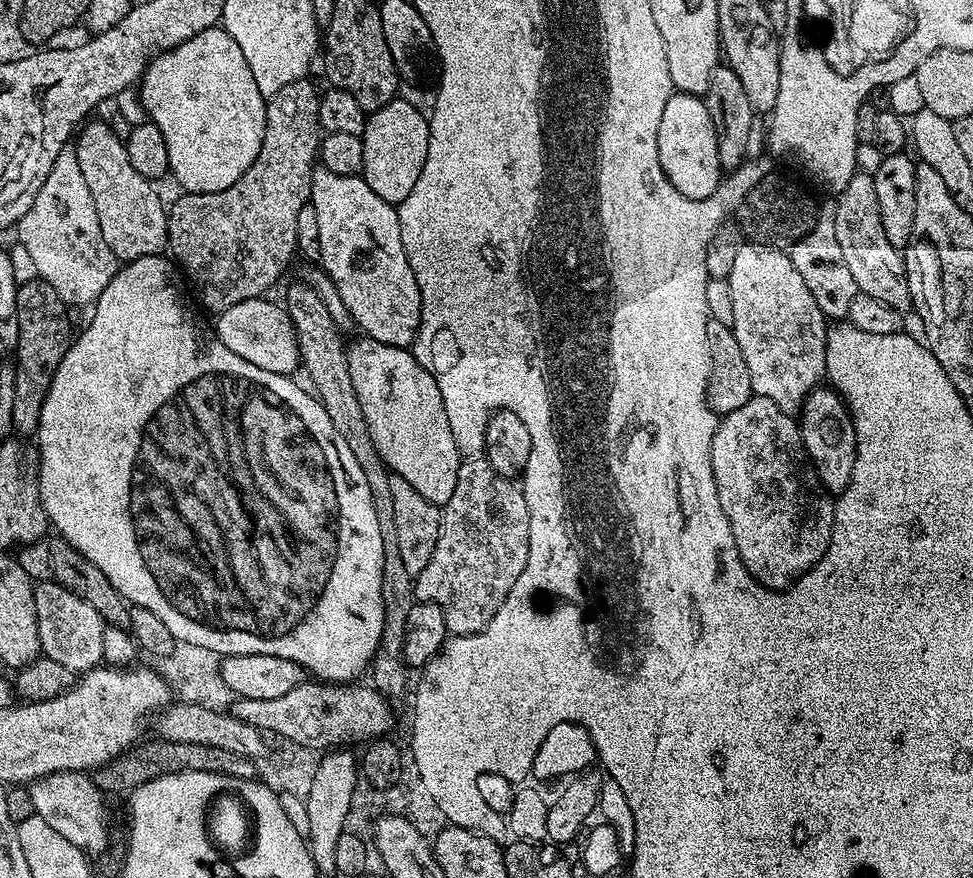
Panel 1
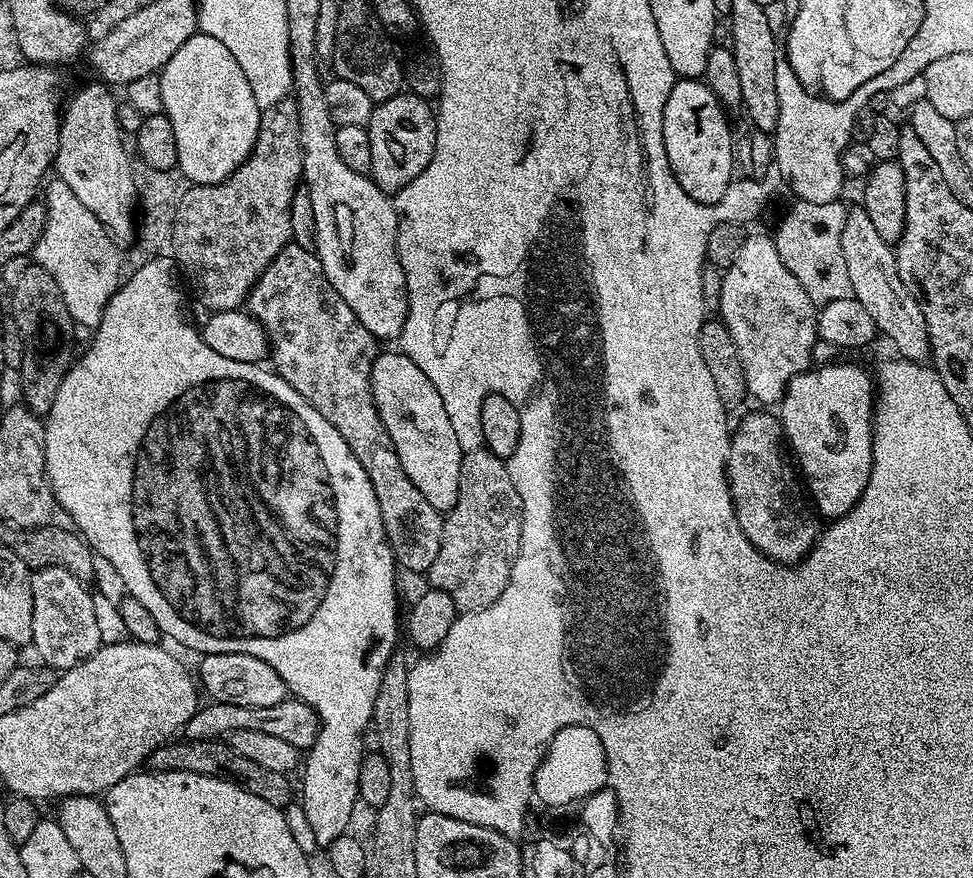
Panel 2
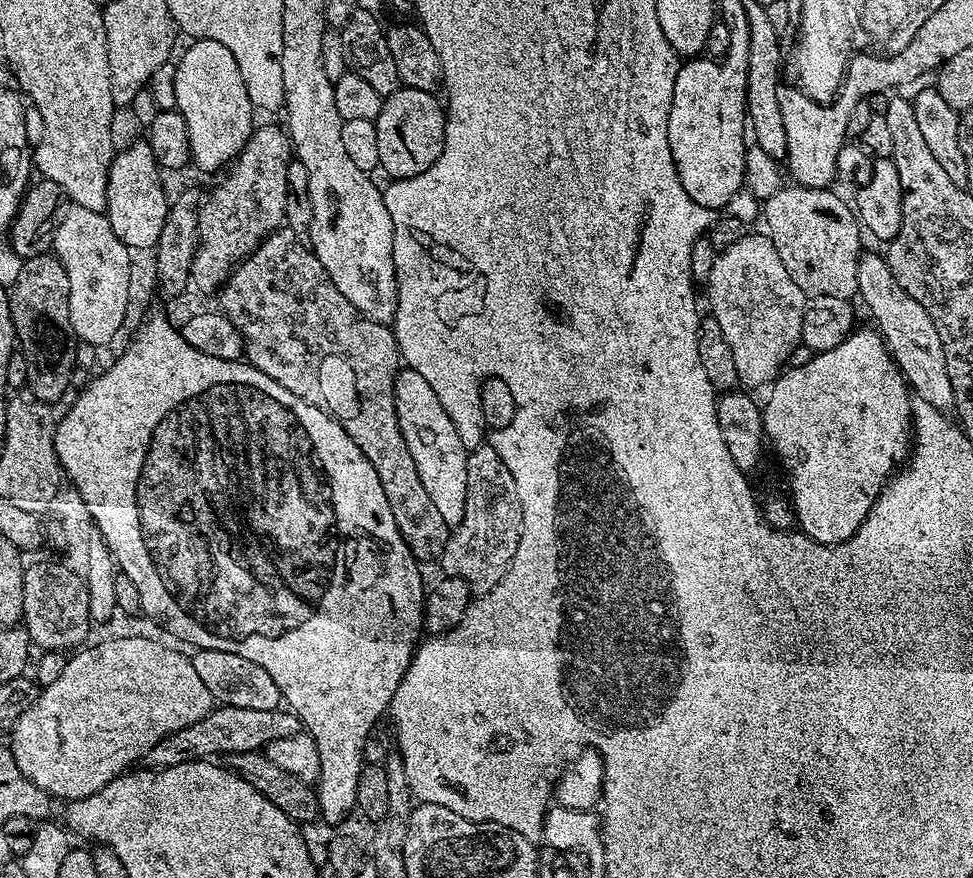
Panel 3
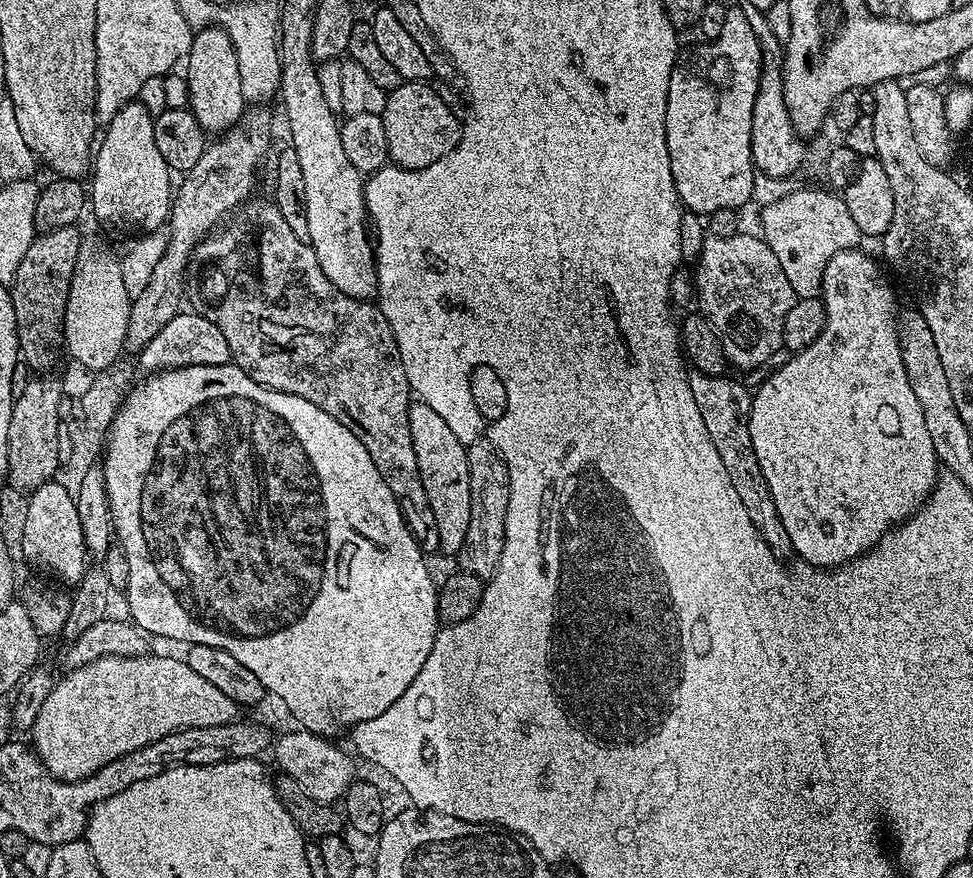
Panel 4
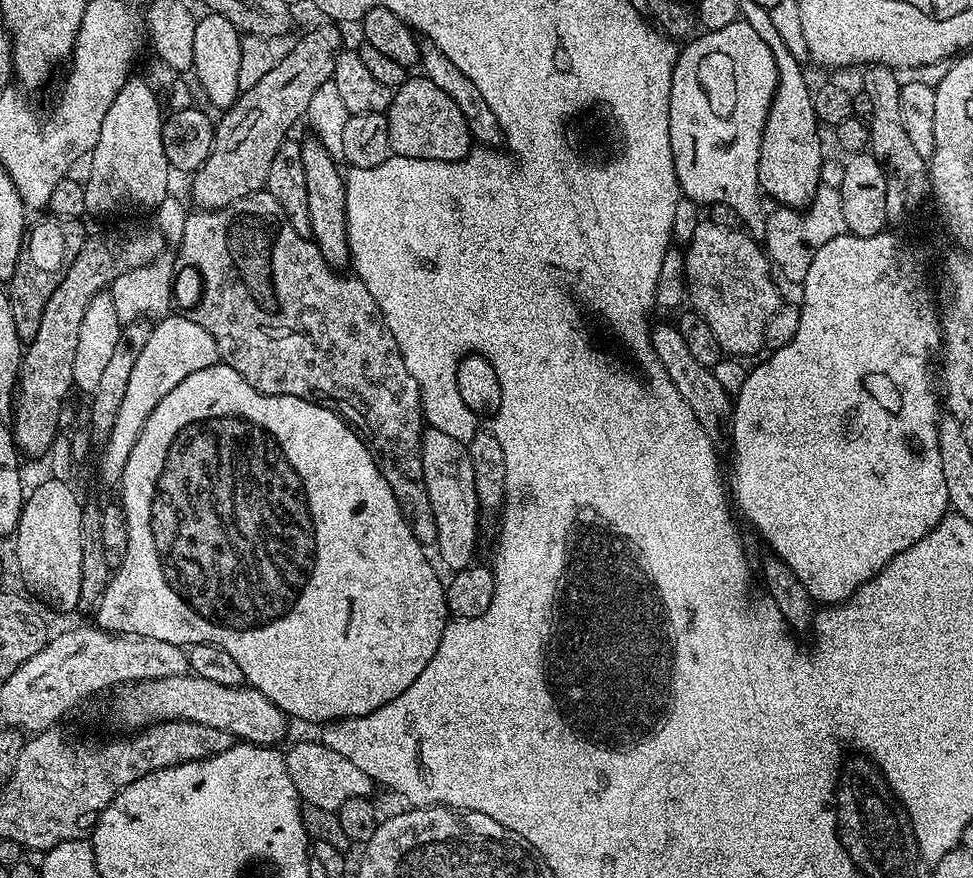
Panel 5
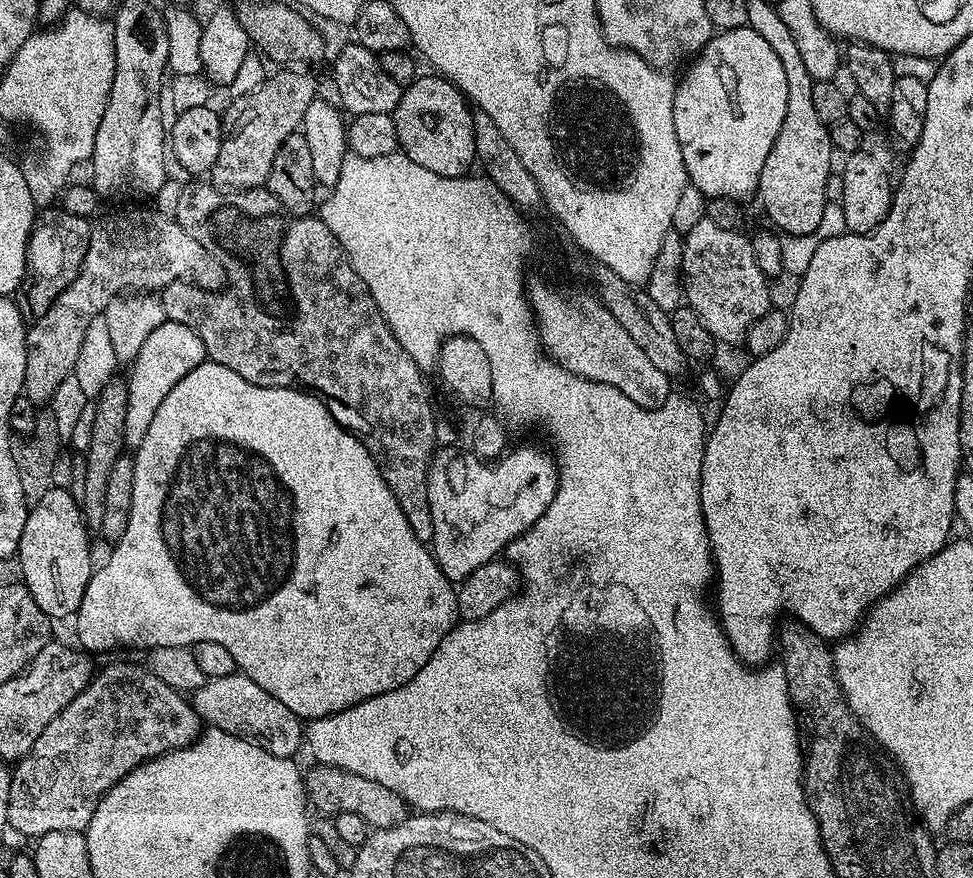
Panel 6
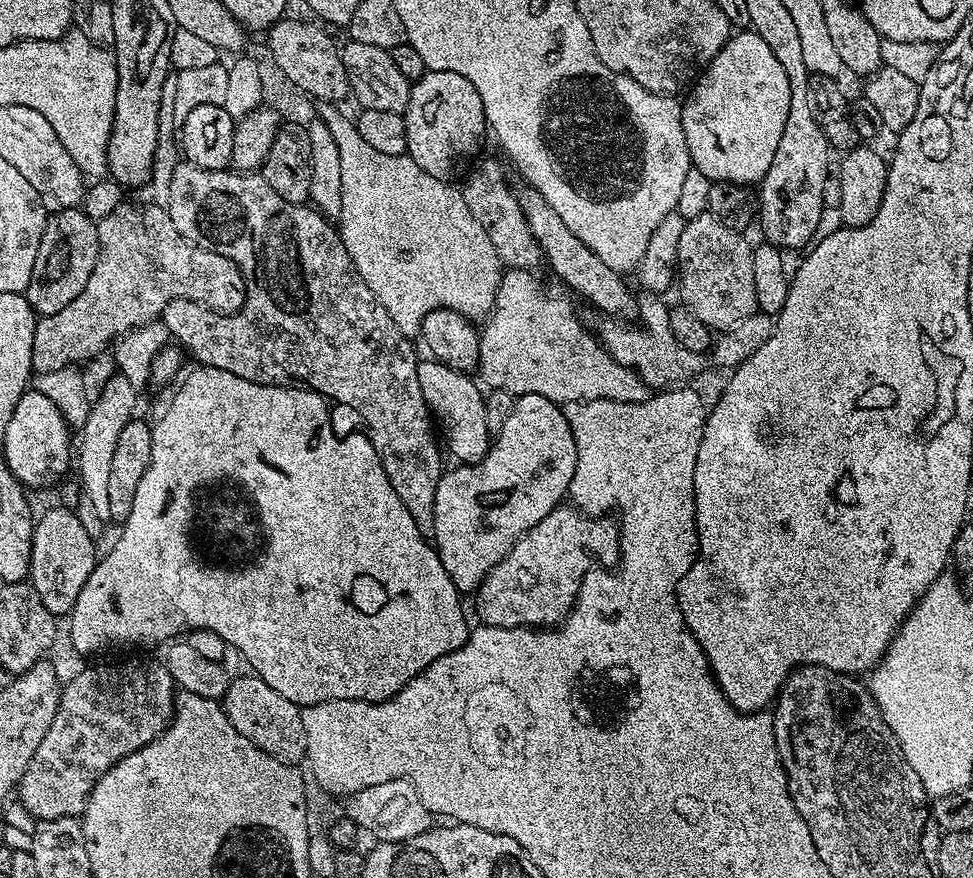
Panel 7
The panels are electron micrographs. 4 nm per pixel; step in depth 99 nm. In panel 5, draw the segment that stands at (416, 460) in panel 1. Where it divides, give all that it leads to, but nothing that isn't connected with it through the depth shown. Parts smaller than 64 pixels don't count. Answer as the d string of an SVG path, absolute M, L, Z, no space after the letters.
M428 428L422 438L422 474L426 482L426 494L430 494L430 506L434 506L434 522L438 526L438 534L434 545L435 551L440 551L440 560L446 567L458 573L473 563L472 555L476 552L476 535L480 532L482 513L480 503L474 490L474 470L468 457L465 445L450 438L450 434L442 434L442 430Z

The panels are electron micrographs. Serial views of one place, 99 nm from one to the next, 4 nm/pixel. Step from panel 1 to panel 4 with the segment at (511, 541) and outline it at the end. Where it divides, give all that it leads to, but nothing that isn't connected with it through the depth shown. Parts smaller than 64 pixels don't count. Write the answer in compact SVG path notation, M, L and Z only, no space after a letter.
M481 438L467 445L470 470L470 526L466 530L466 542L461 546L459 567L465 572L491 574L500 564L504 553L506 510L512 493L512 483L506 462L491 439Z

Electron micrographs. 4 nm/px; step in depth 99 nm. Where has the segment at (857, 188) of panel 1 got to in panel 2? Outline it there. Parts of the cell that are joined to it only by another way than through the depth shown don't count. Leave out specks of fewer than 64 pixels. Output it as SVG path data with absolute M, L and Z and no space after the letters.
M863 206L848 208L846 222L842 226L842 258L846 258L852 296L866 306L870 318L874 318L877 333L885 336L900 351L897 353L903 359L927 361L932 347L928 341L926 318L916 297L902 286L902 278L898 278L893 245L882 242L878 229L870 222L870 214Z

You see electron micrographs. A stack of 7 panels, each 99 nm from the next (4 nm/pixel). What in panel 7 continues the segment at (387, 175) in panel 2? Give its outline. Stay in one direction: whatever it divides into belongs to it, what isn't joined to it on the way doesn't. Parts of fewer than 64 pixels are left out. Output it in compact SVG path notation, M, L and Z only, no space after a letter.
M425 71L424 77L413 83L410 102L402 115L406 122L406 155L430 178L455 181L455 176L463 177L481 155L484 132L486 136L489 131L488 119L478 90L462 74Z

